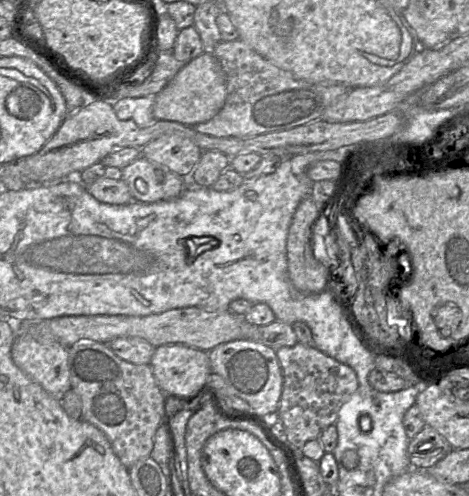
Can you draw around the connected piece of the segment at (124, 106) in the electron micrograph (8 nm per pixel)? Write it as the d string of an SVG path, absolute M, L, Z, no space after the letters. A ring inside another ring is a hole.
M154 94L138 98L122 98L113 101L113 110L119 120L133 120L140 127L148 127L155 121L153 116Z

